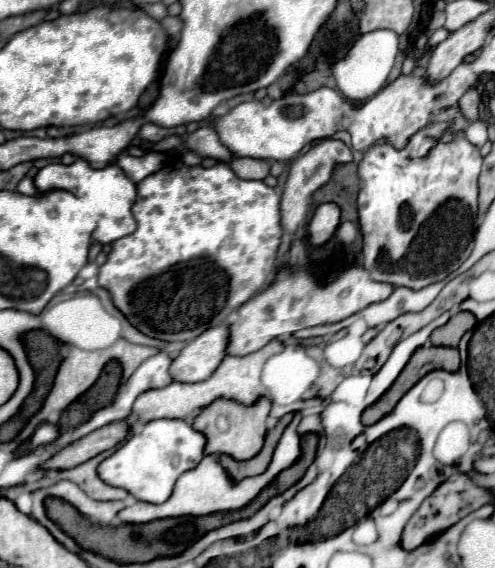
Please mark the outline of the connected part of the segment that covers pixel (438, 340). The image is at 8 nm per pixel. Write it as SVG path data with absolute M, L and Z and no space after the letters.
M458 312L444 326L436 328L430 340L434 346L458 346L462 334L472 330L474 326L476 326L476 318L470 312Z

